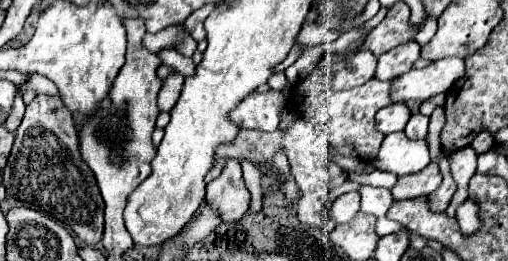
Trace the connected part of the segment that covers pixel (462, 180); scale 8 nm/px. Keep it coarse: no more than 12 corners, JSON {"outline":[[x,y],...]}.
{"outline":[[471,146],[449,154],[451,176],[457,182],[453,216],[467,198],[467,182],[475,174],[477,154]]}

